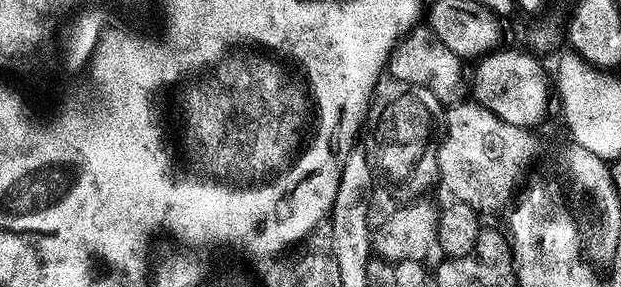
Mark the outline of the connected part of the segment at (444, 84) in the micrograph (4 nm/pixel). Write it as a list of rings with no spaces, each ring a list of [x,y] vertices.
[[[414,27],[412,31],[405,37],[401,38],[397,43],[396,49],[389,57],[387,66],[388,76],[393,76],[392,79],[397,83],[408,83],[410,85],[422,85],[427,87],[435,95],[435,99],[439,99],[442,105],[452,107],[460,105],[467,97],[467,69],[465,73],[466,62],[459,55],[455,55],[455,51],[451,51],[451,47],[446,47],[432,29],[428,27]]]

